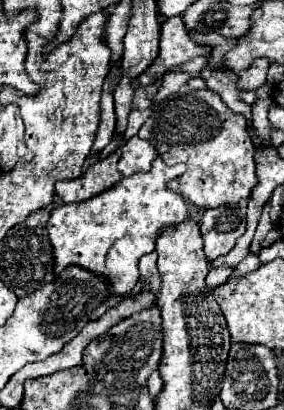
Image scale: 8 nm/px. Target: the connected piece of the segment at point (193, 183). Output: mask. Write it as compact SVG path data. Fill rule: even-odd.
M213 90L169 94L155 104L139 136L155 146L165 164L187 164L185 174L169 182L169 188L199 208L213 208L249 198L257 184L255 146L247 132L247 120L241 114L233 114Z

